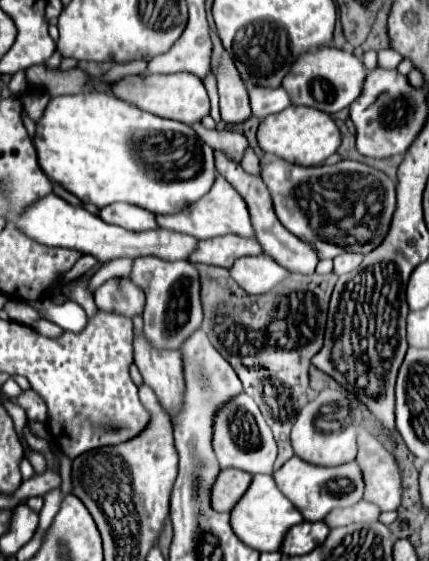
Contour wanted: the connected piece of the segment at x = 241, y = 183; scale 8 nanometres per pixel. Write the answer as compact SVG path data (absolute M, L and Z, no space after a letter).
M216 151L214 153L216 157L216 169L218 173L234 185L234 189L244 197L248 209L250 209L250 217L252 217L252 225L254 225L254 231L256 231L256 237L258 237L258 243L262 247L262 251L266 255L270 255L274 261L278 261L280 265L284 265L288 271L292 273L312 273L316 269L316 263L318 263L318 255L316 251L302 239L294 237L288 229L282 227L282 223L278 221L274 209L272 209L272 199L270 199L270 193L264 185L264 181L258 177L258 175L250 175L246 173L238 161L232 161L232 157L226 157L224 151Z

